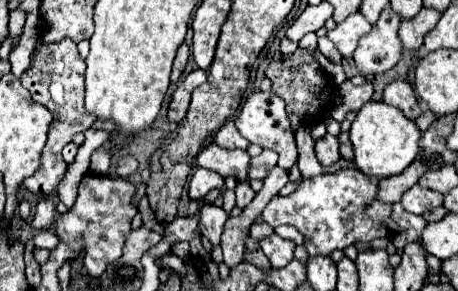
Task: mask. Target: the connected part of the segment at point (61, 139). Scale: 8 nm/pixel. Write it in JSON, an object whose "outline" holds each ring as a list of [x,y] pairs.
{"outline":[[[63,39],[61,43],[41,47],[31,57],[31,67],[21,75],[21,85],[31,93],[31,97],[45,105],[55,117],[49,129],[49,139],[41,157],[41,169],[35,171],[33,177],[25,179],[25,187],[33,193],[53,193],[59,181],[67,173],[67,163],[61,157],[61,149],[71,141],[71,137],[79,131],[87,131],[93,125],[93,115],[89,115],[83,107],[83,83],[85,83],[85,61],[77,53],[77,45],[71,39]]]}

